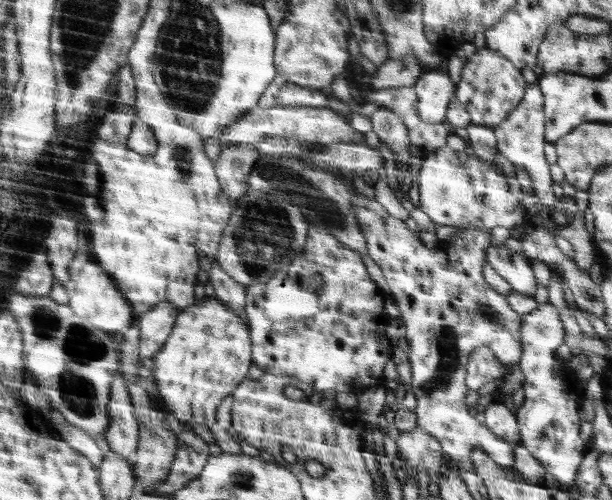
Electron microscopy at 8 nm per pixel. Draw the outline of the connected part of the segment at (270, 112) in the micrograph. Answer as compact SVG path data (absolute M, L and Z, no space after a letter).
M272 106L271 108L252 108L246 116L227 127L219 136L222 143L250 142L257 145L267 136L275 134L293 134L306 142L318 142L322 145L355 143L362 140L363 134L355 130L341 115L335 113L329 106Z

